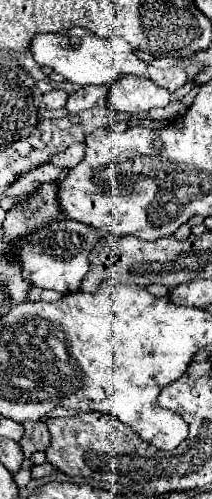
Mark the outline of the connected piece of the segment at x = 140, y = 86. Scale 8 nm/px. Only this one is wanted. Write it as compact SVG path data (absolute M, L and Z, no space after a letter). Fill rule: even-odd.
M118 77L108 93L108 107L126 115L140 115L168 103L170 91L154 85L148 77Z

